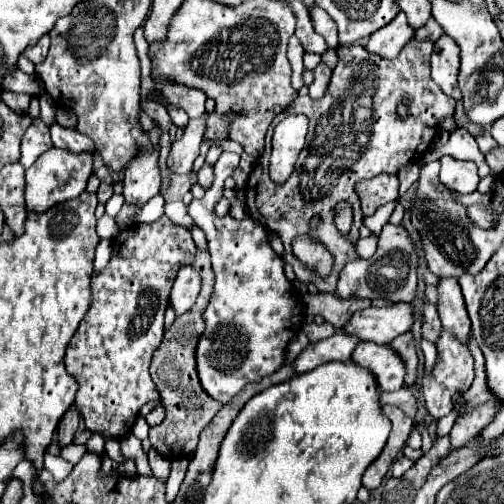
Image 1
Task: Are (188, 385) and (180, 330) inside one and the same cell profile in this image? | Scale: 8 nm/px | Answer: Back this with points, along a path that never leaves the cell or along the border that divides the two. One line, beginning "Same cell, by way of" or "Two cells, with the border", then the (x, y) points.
Same cell, by way of (184, 381), (187, 361)

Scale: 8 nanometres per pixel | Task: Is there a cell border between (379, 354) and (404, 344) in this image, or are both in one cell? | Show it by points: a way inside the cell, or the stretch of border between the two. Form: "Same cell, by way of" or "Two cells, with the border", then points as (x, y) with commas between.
Two cells, with the border (390, 344), (391, 347), (393, 347), (393, 349), (396, 349), (401, 354), (401, 357), (404, 359), (404, 362), (406, 363), (405, 384)

